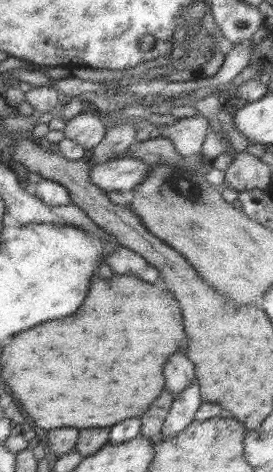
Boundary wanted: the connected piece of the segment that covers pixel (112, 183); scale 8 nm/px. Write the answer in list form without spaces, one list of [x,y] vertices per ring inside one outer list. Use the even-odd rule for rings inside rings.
[[[125,156],[109,162],[96,163],[89,170],[90,181],[105,191],[118,191],[120,193],[131,191],[138,182],[146,176],[149,165]]]

